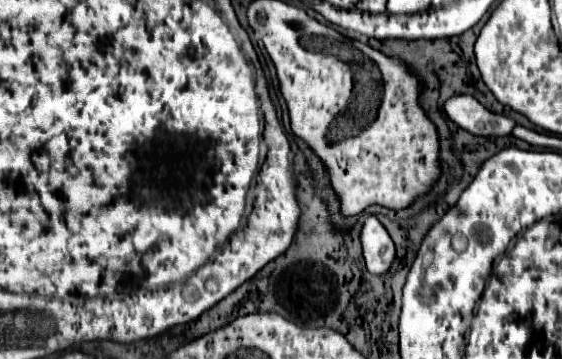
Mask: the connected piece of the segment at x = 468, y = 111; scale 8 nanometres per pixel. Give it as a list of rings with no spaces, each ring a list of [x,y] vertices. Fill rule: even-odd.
[[[469,95],[451,97],[445,103],[445,113],[461,129],[483,137],[489,137],[489,135],[505,137],[517,125],[511,117],[485,109],[475,97],[469,97]]]

